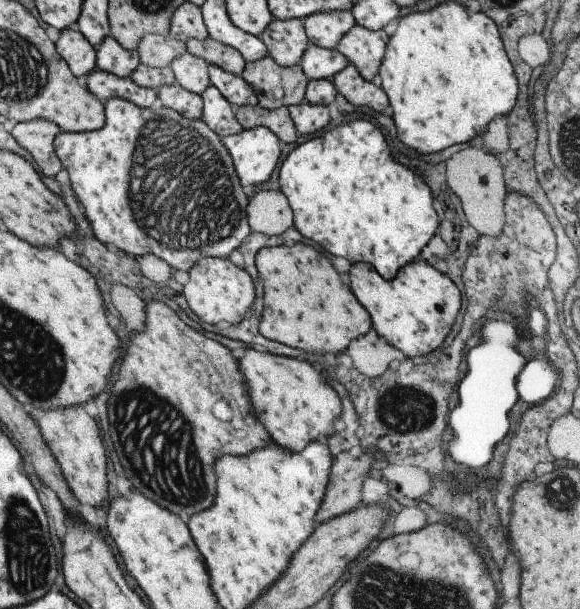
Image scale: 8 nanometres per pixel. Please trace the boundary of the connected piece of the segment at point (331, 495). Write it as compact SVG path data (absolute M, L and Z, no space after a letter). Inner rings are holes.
M345 451L335 457L329 484L317 512L318 524L362 505L362 484L374 466L375 459L365 452L354 456Z

